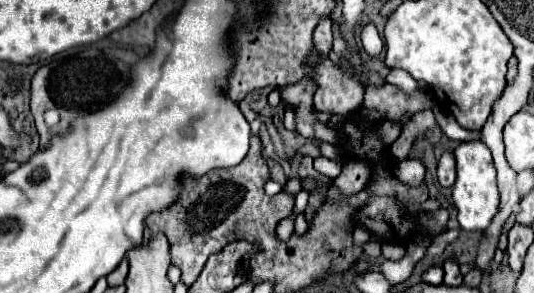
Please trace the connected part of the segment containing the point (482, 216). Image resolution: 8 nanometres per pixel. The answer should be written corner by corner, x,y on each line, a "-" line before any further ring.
474,140
474,142
460,142
460,146
454,150
454,158
456,158
458,178
454,184
452,198
458,208
458,222
464,230
482,232
492,222
494,214
498,212
498,202
500,202
492,154
486,144
482,144
480,140

